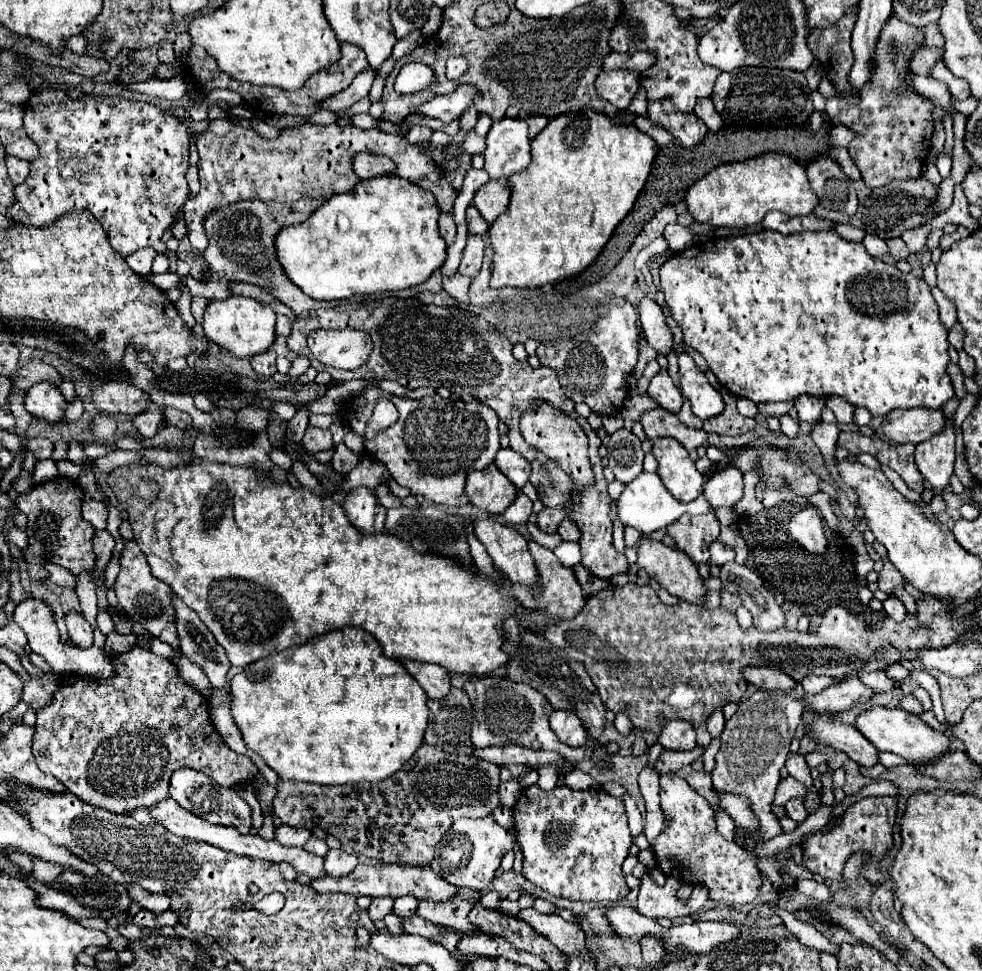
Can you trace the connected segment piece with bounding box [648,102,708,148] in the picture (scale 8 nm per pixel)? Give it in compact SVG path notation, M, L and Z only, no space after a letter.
M650 102L648 116L652 122L656 122L662 128L666 128L668 132L672 132L674 138L686 148L698 144L704 138L704 134L708 132L704 122L700 118L696 118L696 114L680 112L670 102Z

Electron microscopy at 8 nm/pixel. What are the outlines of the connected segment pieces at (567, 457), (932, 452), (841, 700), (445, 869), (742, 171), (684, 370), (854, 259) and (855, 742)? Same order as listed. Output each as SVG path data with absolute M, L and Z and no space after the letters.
M536 402L534 408L528 410L524 414L524 418L520 420L522 436L530 446L544 452L548 458L556 460L562 466L562 470L572 476L572 480L576 482L574 496L578 496L578 490L582 486L588 486L588 484L594 482L592 466L590 466L590 460L588 460L588 438L574 418L568 418L566 414L562 414L554 406L548 406L546 402Z
M950 418L946 422L944 434L936 434L916 446L916 466L934 488L946 488L954 474L954 428Z
M850 676L846 680L840 680L824 688L818 694L808 694L806 700L814 712L828 714L828 712L840 712L840 710L848 710L850 706L870 702L874 696L876 692L870 686L866 686L858 676Z
M492 816L486 818L460 818L454 826L444 834L444 838L436 846L436 856L430 868L454 886L466 886L472 890L488 890L494 878L494 872L500 868L502 856L512 850L514 836L510 830L496 824Z
M766 152L742 162L722 164L700 178L686 192L688 212L694 220L710 226L752 226L764 220L770 210L788 216L806 216L818 206L818 198L810 188L804 166L784 154Z
M678 354L678 372L680 390L690 400L694 416L698 416L700 420L708 420L724 410L720 394L708 384L708 378L688 354Z
M762 230L756 234L732 236L732 238L712 238L706 244L694 244L682 252L672 254L660 270L660 284L664 290L664 300L672 310L672 318L684 332L684 344L692 346L696 352L702 354L708 368L714 372L718 382L728 388L734 396L748 398L754 404L762 402L784 402L796 400L802 394L810 394L816 398L840 396L852 406L866 408L872 416L886 416L890 410L896 408L930 408L938 410L952 398L952 382L946 374L948 358L948 332L944 330L936 302L930 294L930 286L916 278L914 274L900 272L894 264L878 260L870 256L862 242L848 242L834 230L824 232L798 232L790 236L782 236L776 230Z
M834 716L816 718L808 736L824 746L842 750L848 758L864 768L872 768L878 764L878 750L872 746L872 742L868 742L854 726L848 726Z

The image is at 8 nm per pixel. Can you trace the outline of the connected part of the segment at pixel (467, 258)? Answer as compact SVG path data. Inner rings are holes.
M468 234L468 242L466 242L466 248L464 248L458 272L464 274L464 276L474 278L480 272L482 258L484 258L484 248L486 248L486 242L484 242L482 236Z

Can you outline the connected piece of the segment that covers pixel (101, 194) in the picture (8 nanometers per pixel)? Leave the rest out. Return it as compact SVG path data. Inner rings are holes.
M42 88L32 94L24 108L24 130L38 146L38 156L30 162L28 178L14 186L16 200L8 206L8 216L14 222L42 228L72 210L88 210L102 222L112 248L124 258L140 248L154 248L156 254L166 252L166 244L160 238L188 200L184 174L190 166L190 140L188 128L178 118L162 114L158 106L148 102L130 102L110 96L82 96L80 100L70 100L64 90Z

